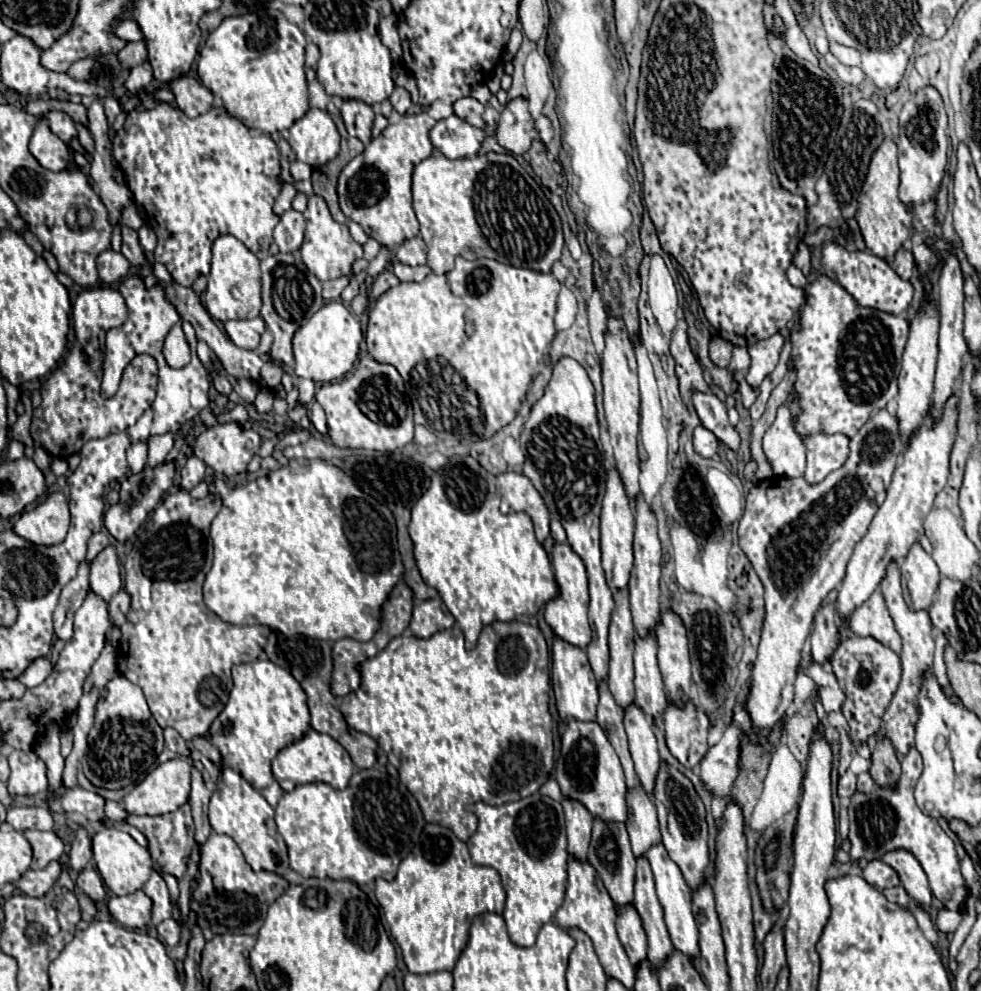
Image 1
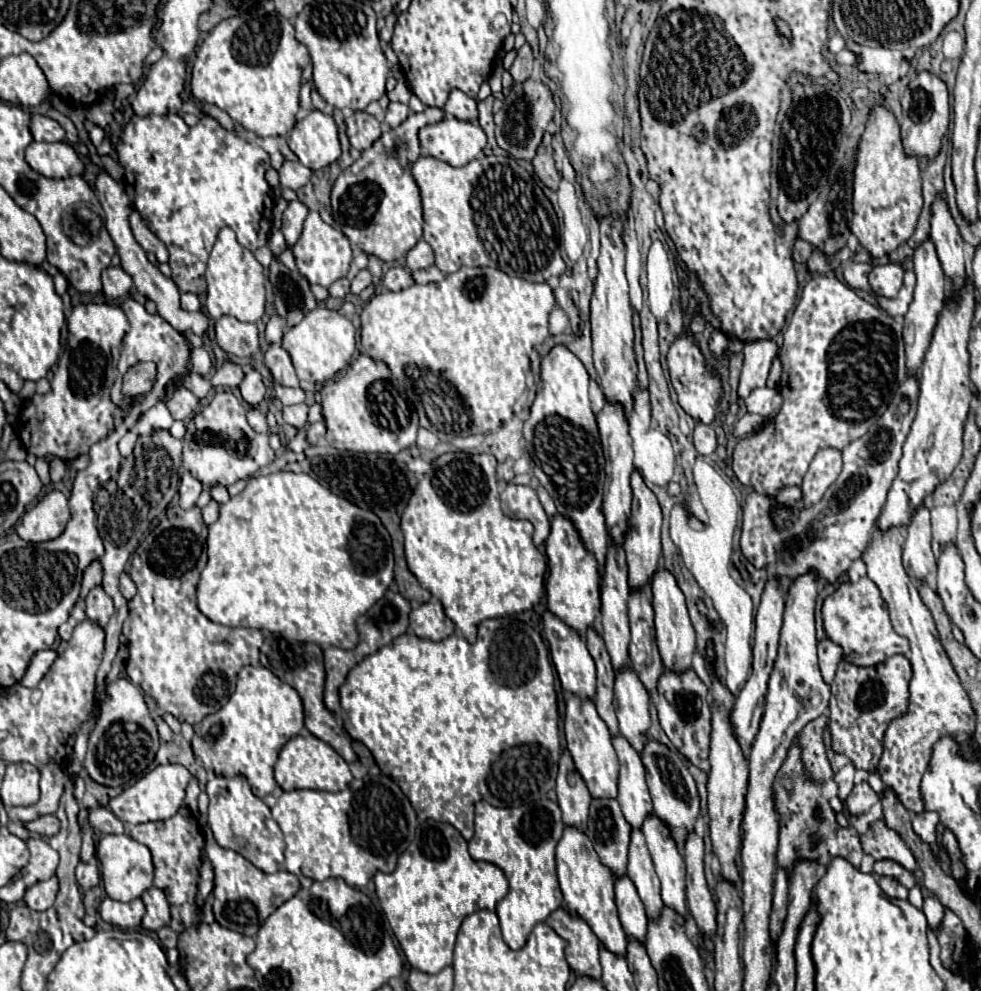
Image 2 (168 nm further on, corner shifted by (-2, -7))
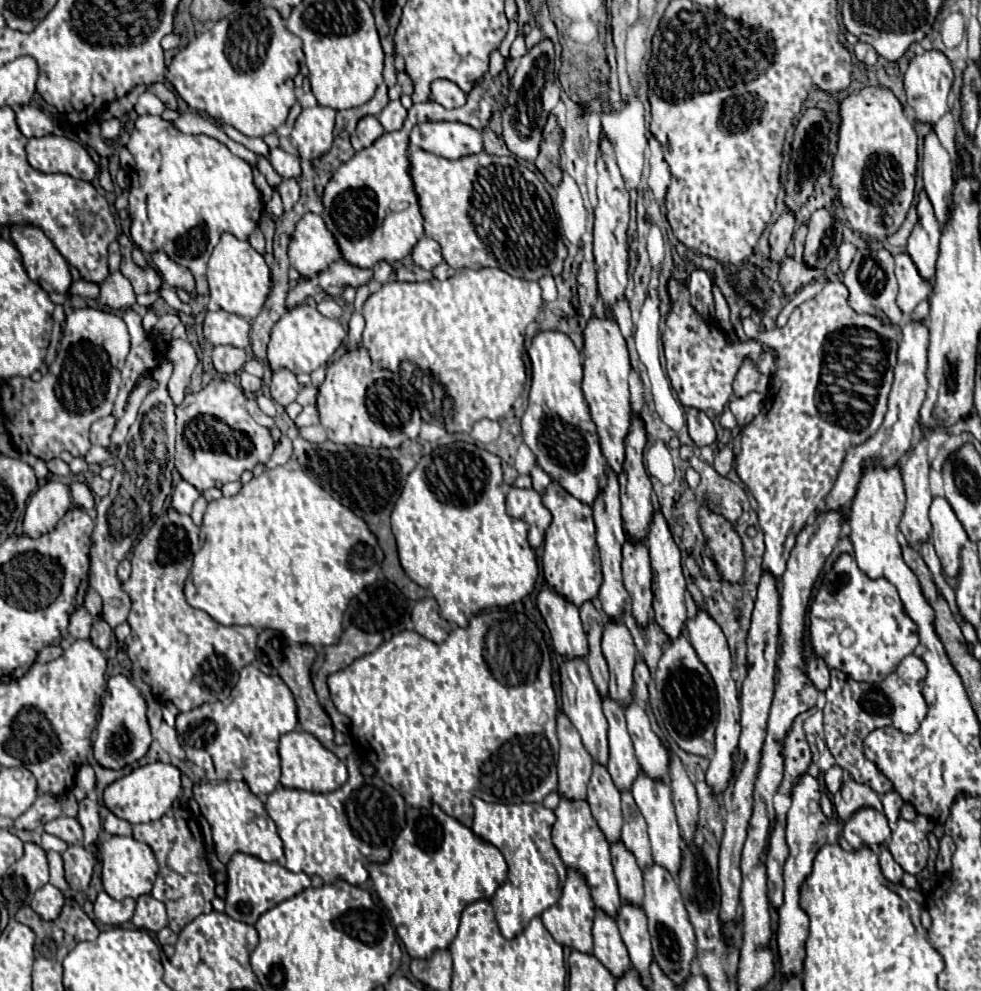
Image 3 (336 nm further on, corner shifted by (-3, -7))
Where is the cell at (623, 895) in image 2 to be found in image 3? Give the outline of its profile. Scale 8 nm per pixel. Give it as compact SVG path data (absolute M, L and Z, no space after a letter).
M624 843L610 845L614 875L618 881L618 891L622 903L636 903L640 907L640 895L644 895L644 887L640 887L640 867L630 851L626 851Z

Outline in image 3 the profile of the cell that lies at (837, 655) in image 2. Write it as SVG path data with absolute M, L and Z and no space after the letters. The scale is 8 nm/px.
M808 655L806 657L806 663L808 663L808 675L810 679L814 681L814 685L820 689L820 691L826 691L828 689L828 683L830 683L830 669L828 665L824 663L824 659L816 659L816 655Z

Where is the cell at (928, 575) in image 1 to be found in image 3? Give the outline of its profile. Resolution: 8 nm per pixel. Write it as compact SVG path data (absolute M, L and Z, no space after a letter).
M922 439L904 459L904 489L906 489L906 509L900 521L900 533L906 543L918 549L930 539L932 523L928 523L928 507L932 505L932 495L928 489L928 459L926 441Z

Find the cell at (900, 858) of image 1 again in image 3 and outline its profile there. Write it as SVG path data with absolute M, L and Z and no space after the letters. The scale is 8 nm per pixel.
M874 809L856 811L842 827L842 835L850 843L852 849L884 845L890 833L892 831L888 827L886 815L880 815Z

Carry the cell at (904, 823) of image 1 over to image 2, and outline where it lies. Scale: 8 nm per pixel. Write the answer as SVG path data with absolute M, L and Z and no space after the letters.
M923 811L919 815L913 815L913 829L915 833L931 845L933 853L937 853L937 843L935 843L935 827L939 823L939 815L935 811Z

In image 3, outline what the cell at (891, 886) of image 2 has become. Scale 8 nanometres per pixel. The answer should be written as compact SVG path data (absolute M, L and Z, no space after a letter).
M882 847L882 853L880 853L880 867L882 867L884 877L886 877L890 883L894 883L894 885L900 885L900 883L902 883L904 869L892 859L892 855L888 853L886 847Z

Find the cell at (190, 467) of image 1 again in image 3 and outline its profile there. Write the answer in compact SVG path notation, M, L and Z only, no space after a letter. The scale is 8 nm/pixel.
M180 481L174 489L174 495L172 495L172 507L178 511L178 513L192 513L192 505L194 501L200 497L200 491L196 487L192 487L188 481Z

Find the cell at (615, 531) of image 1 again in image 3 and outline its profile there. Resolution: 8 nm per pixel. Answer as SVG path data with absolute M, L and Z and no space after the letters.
M612 315L592 317L584 331L584 397L590 405L592 421L596 423L600 447L606 459L606 467L620 475L620 467L624 465L624 439L630 431L630 391L628 391L628 373L630 359L626 351L626 341L618 329L618 323Z

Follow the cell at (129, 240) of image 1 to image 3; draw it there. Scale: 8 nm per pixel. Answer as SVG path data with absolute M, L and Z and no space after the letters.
M120 235L118 237L118 243L120 243L120 253L122 253L122 265L120 265L120 271L124 277L130 279L130 283L134 285L134 291L136 295L140 293L158 293L160 287L162 287L162 277L156 269L152 269L150 265L148 267L140 267L134 263L132 259L132 249L134 249L134 243L128 235Z

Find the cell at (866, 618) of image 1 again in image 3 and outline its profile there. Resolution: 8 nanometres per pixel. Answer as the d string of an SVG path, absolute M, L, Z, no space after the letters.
M842 555L832 571L822 577L822 585L810 607L810 643L814 655L822 655L830 669L840 669L856 681L882 681L918 645L914 621L904 615L902 601L886 579L868 579L852 555Z

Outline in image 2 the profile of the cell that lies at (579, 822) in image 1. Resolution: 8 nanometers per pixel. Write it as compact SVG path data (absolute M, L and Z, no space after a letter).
M565 749L561 759L559 759L559 773L557 773L557 799L559 807L563 811L563 821L565 825L579 827L585 831L587 815L589 815L589 803L591 803L591 793L579 775L579 771L573 765L571 753Z

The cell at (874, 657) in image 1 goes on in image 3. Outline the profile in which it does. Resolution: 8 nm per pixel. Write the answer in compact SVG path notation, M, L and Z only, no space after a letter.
M908 655L900 661L896 671L882 679L880 683L860 683L854 681L844 671L830 671L832 683L826 689L826 707L824 707L824 739L834 755L836 763L846 769L854 781L870 785L878 795L892 791L892 783L884 777L884 773L866 759L862 751L862 741L868 737L870 731L892 725L904 733L914 733L926 717L926 701L922 697L922 685L926 667L924 661L916 655Z

